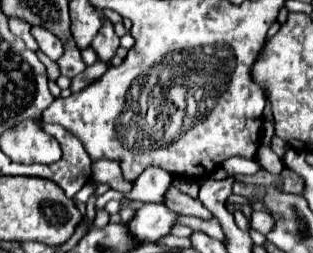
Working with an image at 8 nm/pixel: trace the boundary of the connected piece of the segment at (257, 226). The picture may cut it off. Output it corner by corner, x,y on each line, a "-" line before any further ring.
253,211
251,213
251,227
265,235
267,229
271,229
271,217
267,217
267,213
263,213
263,211

